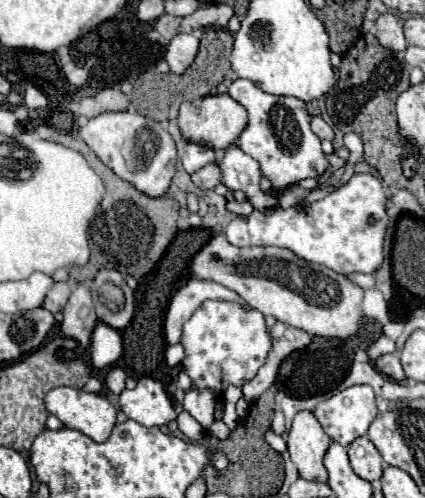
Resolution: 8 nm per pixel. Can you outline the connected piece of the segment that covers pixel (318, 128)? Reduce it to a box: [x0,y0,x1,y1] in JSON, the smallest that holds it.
[312,116,334,140]

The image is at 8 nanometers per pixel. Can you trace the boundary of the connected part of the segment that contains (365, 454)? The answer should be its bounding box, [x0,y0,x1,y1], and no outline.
[348,436,382,482]

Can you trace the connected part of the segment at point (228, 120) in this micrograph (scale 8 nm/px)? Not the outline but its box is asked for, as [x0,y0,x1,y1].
[178,94,248,150]

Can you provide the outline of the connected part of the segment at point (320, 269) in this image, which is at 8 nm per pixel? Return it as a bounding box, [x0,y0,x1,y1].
[190,234,364,338]

